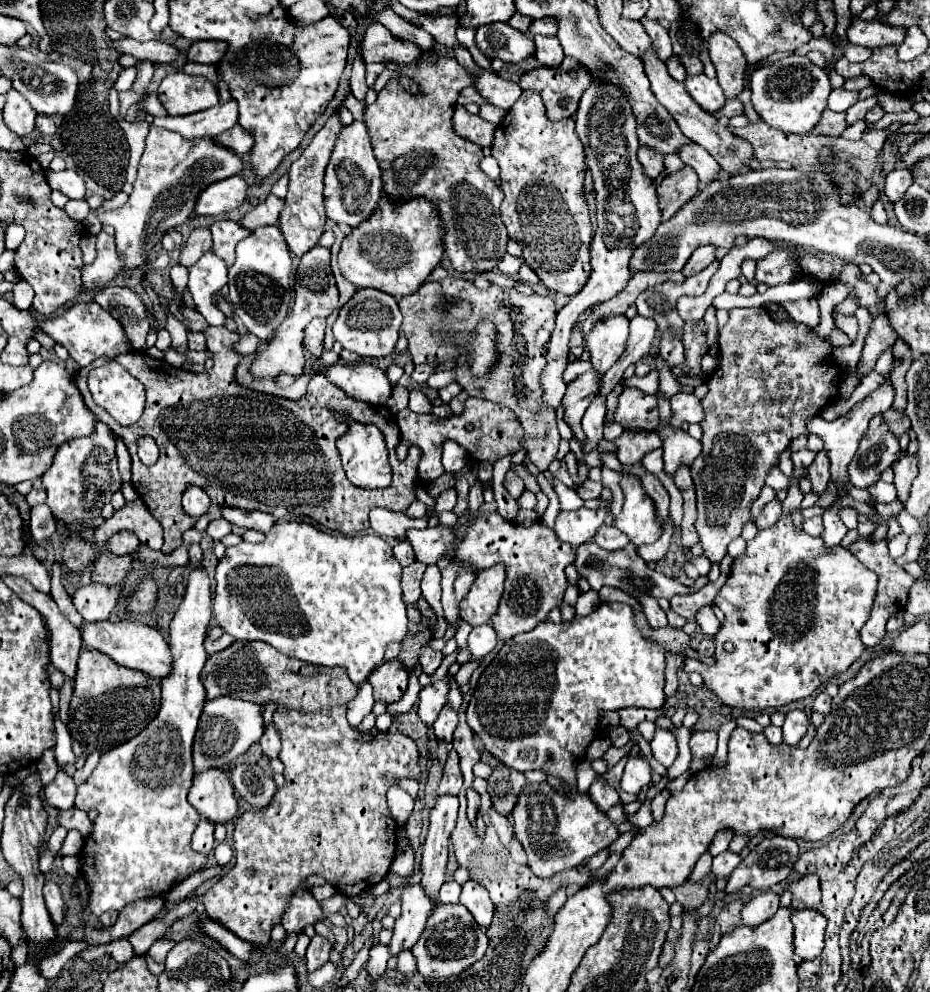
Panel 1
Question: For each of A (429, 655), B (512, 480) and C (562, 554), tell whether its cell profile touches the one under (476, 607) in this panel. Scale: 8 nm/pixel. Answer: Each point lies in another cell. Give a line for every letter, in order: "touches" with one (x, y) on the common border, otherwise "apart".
A: apart
B: apart
C: touches (504, 584)

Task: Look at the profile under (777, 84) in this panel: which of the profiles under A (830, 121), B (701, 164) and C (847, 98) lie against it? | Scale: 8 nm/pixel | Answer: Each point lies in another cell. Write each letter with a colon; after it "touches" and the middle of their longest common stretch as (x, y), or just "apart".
A: touches (819, 121)
B: apart
C: touches (827, 99)

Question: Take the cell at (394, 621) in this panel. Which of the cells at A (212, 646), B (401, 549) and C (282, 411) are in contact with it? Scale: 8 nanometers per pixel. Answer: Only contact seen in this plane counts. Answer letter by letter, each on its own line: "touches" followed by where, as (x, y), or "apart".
A: touches (230, 635)
B: touches (395, 558)
C: touches (321, 529)

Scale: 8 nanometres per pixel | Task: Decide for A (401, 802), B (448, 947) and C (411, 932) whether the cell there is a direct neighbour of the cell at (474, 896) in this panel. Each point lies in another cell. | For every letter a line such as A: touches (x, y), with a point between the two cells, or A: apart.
A: apart
B: touches (472, 915)
C: apart

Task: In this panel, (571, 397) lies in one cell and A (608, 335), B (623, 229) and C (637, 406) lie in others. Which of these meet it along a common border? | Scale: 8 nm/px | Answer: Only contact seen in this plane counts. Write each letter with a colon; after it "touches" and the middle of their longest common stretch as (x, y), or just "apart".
A: touches (596, 371)
B: touches (565, 392)
C: apart

